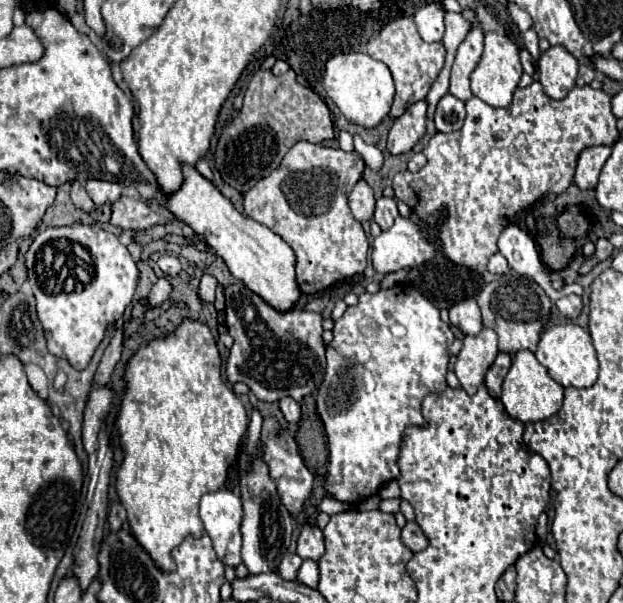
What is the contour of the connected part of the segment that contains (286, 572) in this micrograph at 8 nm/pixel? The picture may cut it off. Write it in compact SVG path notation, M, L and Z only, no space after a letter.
M285 554L283 562L281 562L281 568L279 568L277 572L279 572L281 576L285 576L285 580L295 580L301 562L303 562L303 560L301 560L297 554Z

